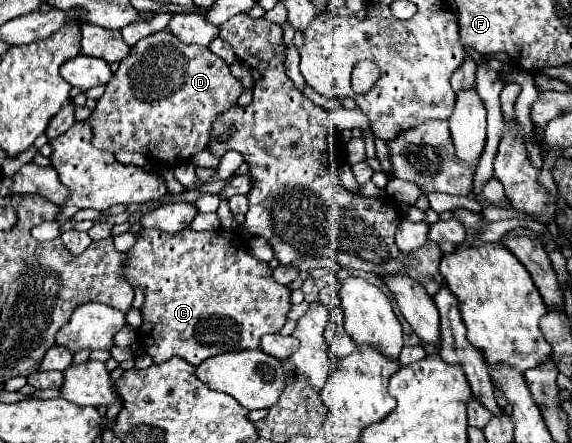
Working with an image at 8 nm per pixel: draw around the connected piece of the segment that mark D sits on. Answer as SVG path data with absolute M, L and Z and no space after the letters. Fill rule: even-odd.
M162 30L138 40L132 46L126 60L120 62L114 78L106 84L104 96L98 100L94 112L88 116L86 122L92 126L94 148L112 154L120 150L138 152L146 158L162 162L168 168L176 168L208 146L210 128L218 118L218 112L234 108L242 92L242 84L230 74L230 68L222 58L214 56L204 46L182 44L176 36L170 36L170 32Z

